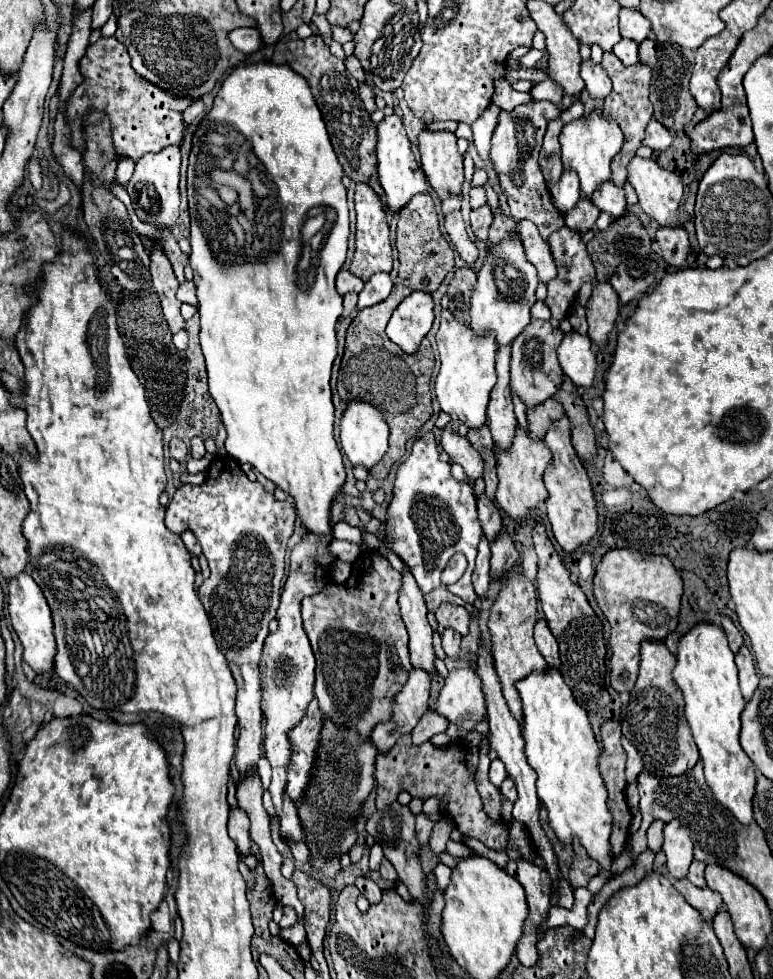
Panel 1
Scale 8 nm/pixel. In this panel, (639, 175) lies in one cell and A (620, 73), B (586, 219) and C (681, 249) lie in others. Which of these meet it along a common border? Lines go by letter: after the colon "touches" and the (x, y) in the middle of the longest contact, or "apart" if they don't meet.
A: touches (626, 167)
B: apart
C: touches (671, 225)

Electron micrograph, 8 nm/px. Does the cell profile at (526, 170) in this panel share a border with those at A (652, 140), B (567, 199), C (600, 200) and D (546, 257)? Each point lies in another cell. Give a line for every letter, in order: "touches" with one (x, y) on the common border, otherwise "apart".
A: apart
B: touches (553, 203)
C: apart
D: touches (535, 226)

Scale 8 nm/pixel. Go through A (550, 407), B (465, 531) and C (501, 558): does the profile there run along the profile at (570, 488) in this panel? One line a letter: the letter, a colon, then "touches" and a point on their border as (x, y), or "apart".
A: touches (551, 423)
B: apart
C: apart

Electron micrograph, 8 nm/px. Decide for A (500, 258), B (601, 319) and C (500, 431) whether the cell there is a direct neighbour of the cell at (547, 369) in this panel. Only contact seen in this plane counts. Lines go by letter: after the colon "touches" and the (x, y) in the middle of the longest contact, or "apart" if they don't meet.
A: touches (522, 332)
B: apart
C: touches (509, 369)

